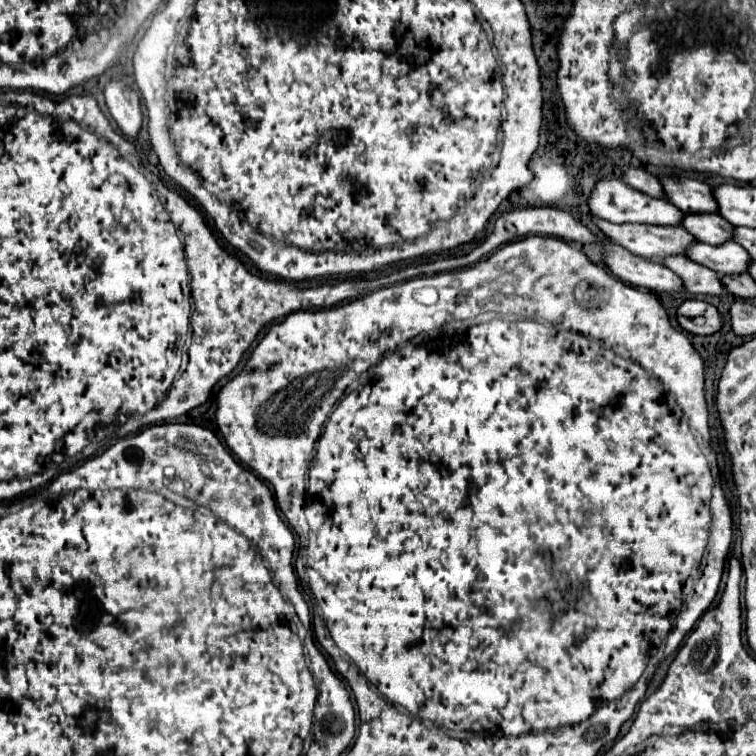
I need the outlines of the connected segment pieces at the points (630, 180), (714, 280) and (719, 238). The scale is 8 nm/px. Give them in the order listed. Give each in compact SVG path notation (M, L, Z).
M625 167L625 175L623 181L651 197L657 199L665 199L665 189L661 185L661 181L657 177L653 177L651 173L647 173L645 169L635 169L635 167Z
M681 255L667 257L665 265L683 279L685 289L689 293L719 295L719 297L729 293L717 273L713 273L711 269L705 269L703 265L697 265L695 261L689 261L689 257L681 257Z
M703 213L703 215L685 215L683 227L701 243L707 245L721 245L733 239L733 225L725 221L721 215Z

